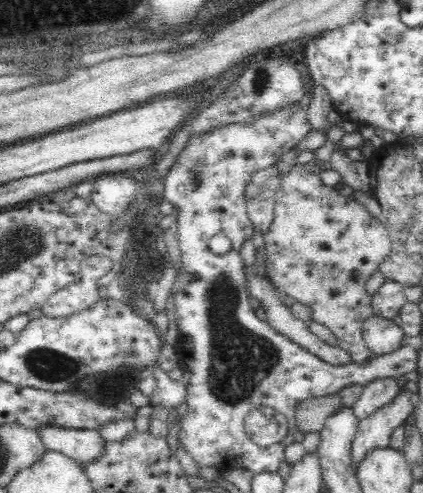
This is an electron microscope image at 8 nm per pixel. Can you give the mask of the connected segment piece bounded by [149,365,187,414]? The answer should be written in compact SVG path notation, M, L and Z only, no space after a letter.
M160 366L150 368L150 374L157 380L156 392L150 396L150 404L161 404L174 413L175 408L185 401L187 387L180 380L174 381Z

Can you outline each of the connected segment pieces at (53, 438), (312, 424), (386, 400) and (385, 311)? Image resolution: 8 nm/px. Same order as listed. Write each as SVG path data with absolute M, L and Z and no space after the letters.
M44 423L39 426L37 433L47 451L61 452L79 463L97 457L105 445L96 429L73 429Z
M338 393L304 399L297 404L295 411L298 430L304 433L319 432L322 430L325 420L342 405L342 397Z
M376 379L364 385L362 394L354 401L353 411L356 418L361 421L374 412L390 404L399 394L396 379Z
M386 279L382 286L373 292L372 308L376 315L386 319L393 319L403 304L406 304L407 296L405 286L399 282Z

